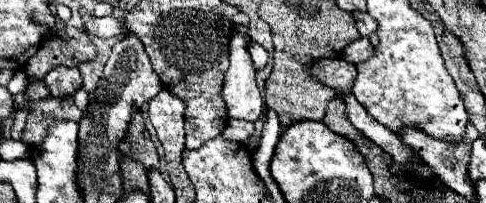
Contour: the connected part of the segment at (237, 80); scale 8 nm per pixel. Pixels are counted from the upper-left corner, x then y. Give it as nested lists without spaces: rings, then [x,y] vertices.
[[[235,33],[231,37],[229,59],[231,65],[225,73],[221,97],[227,107],[229,119],[255,123],[263,115],[263,97],[257,87],[256,70],[247,49],[249,35]]]

